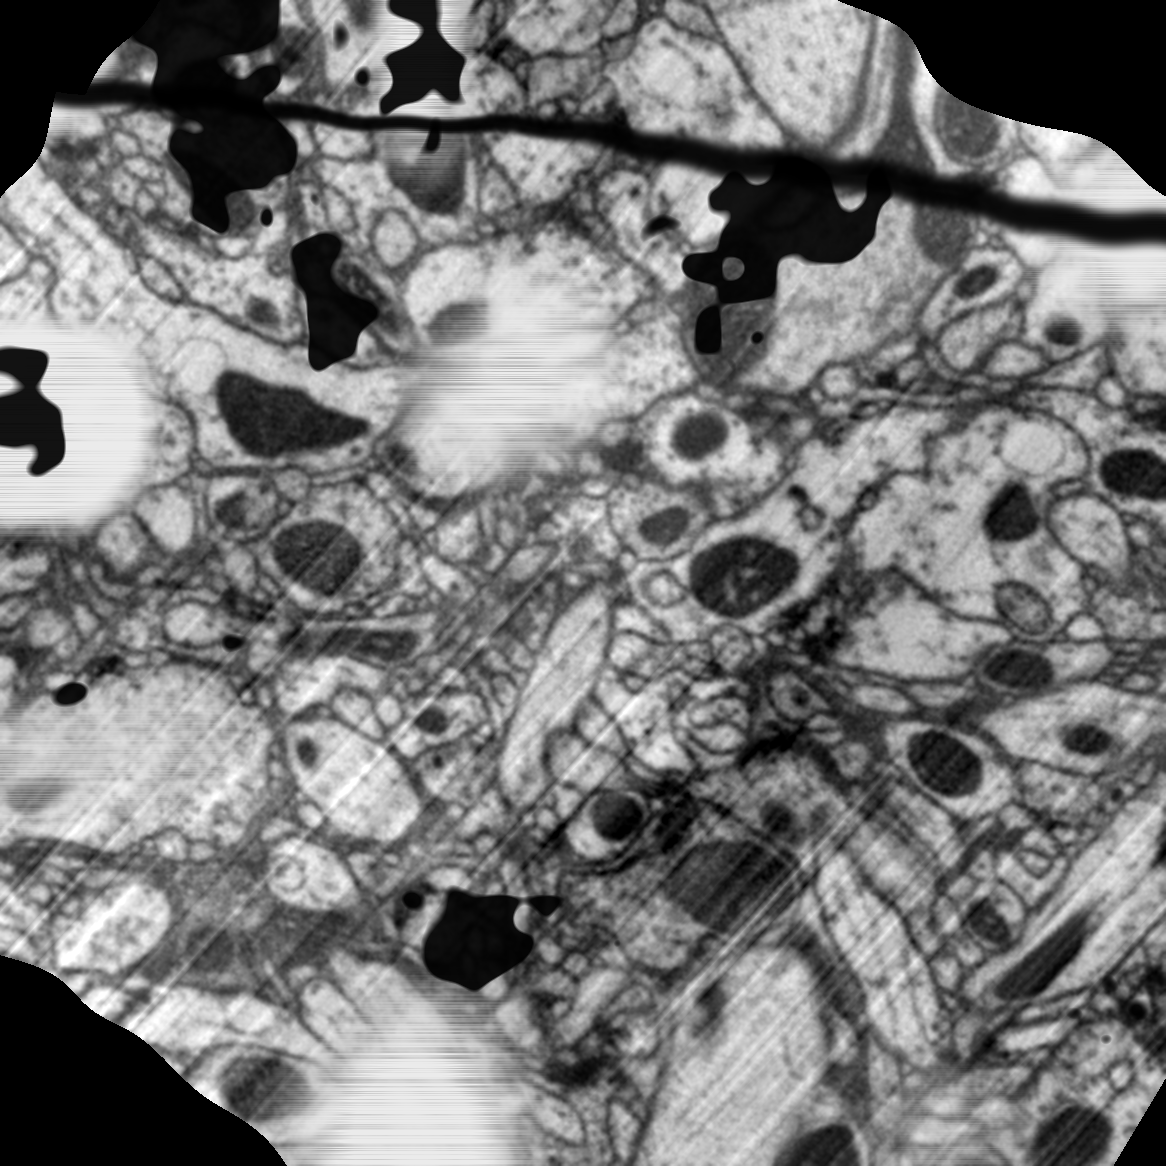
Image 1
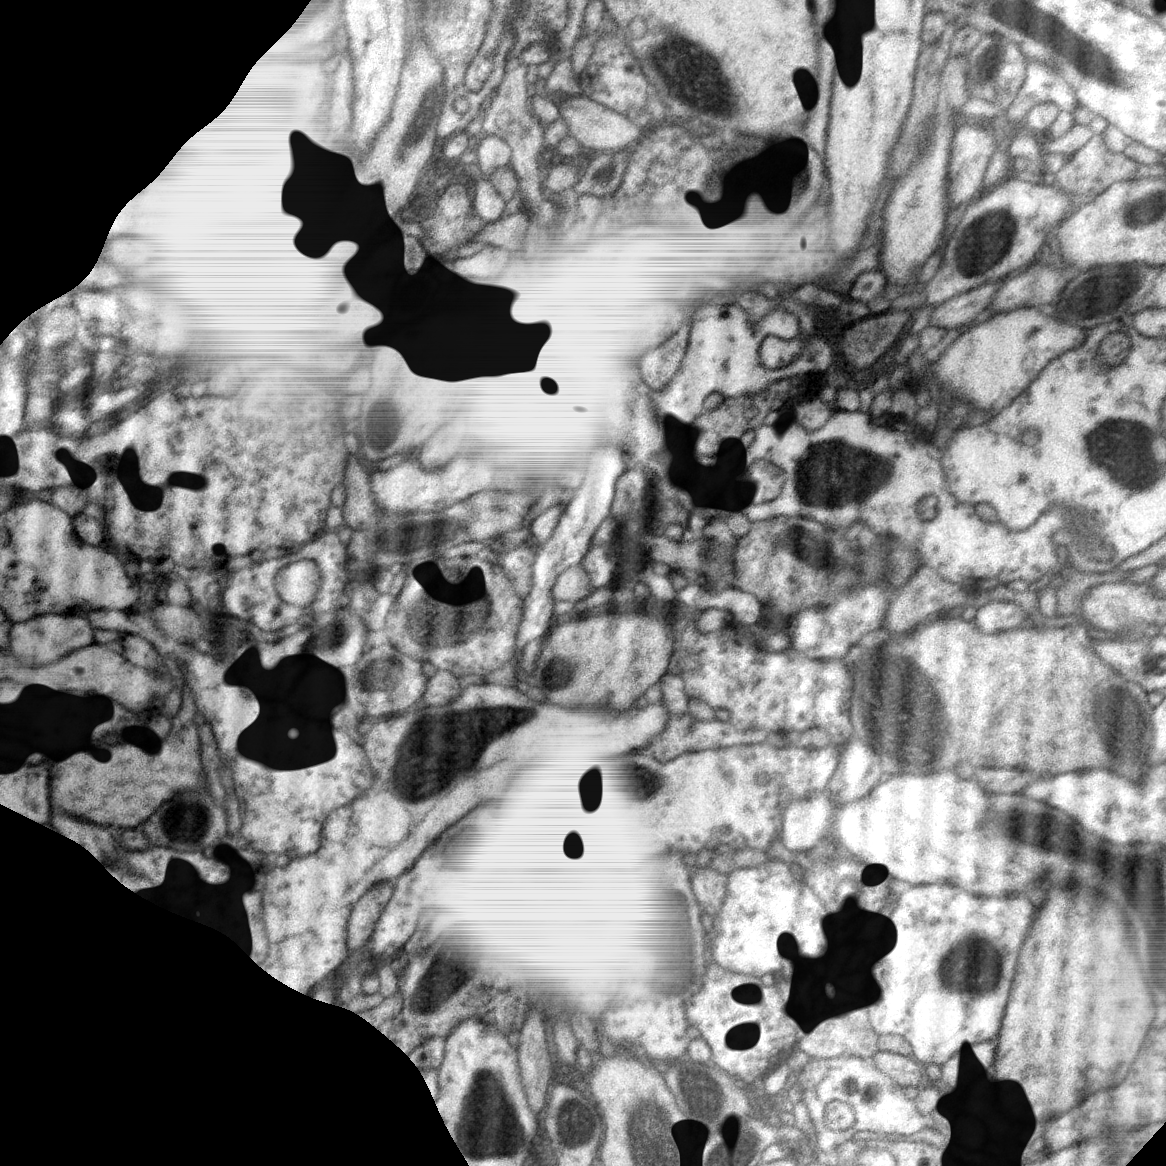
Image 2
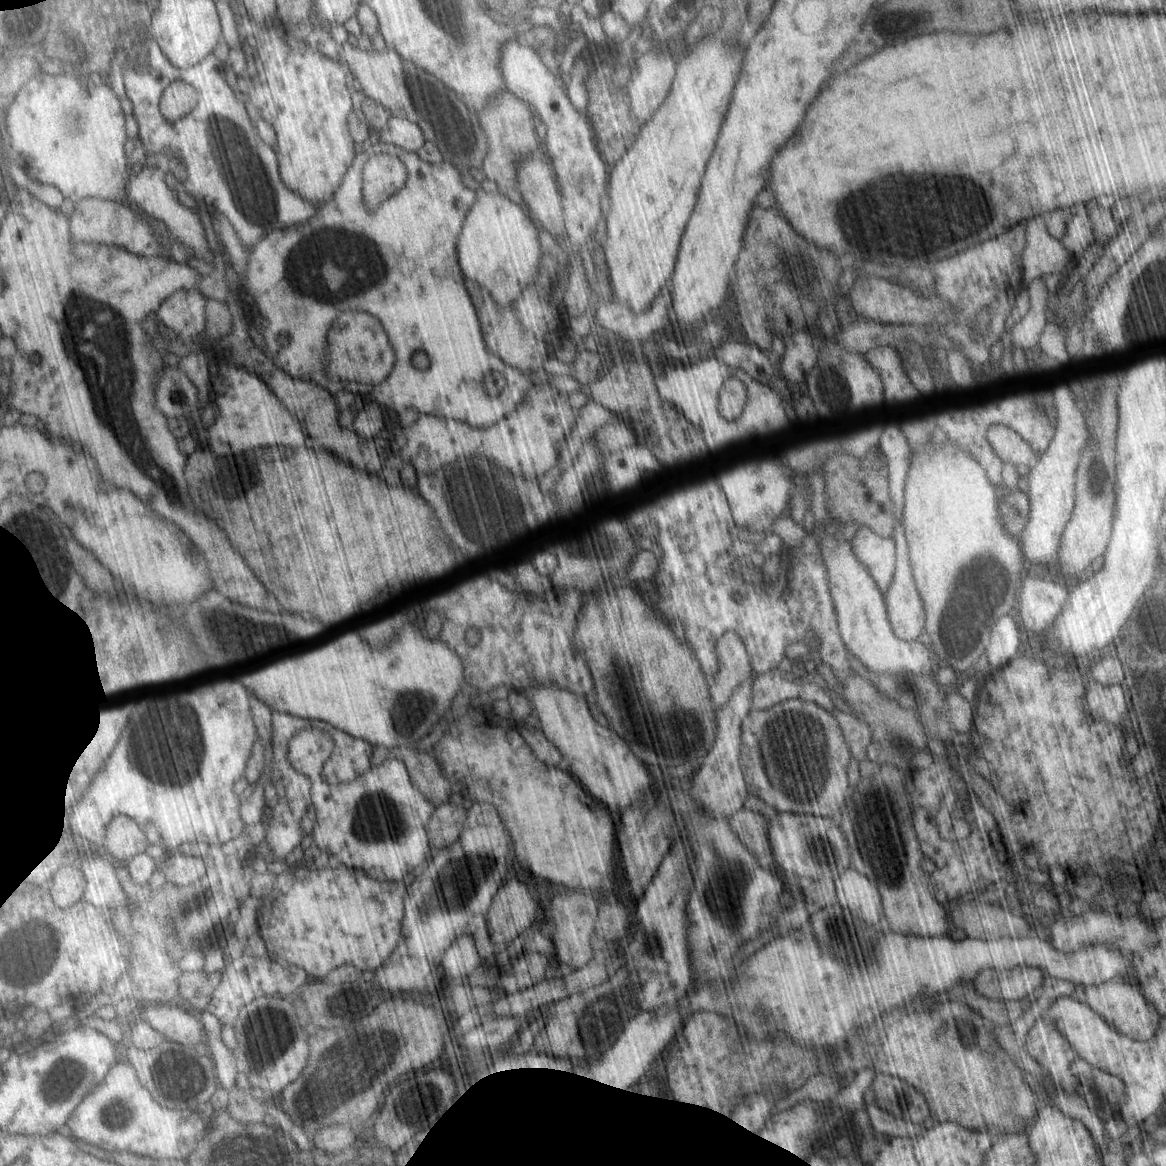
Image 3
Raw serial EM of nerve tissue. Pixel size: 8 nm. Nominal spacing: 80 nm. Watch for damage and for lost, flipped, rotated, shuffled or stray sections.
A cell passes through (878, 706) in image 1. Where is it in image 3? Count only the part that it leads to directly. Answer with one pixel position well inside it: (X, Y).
(536, 186)

